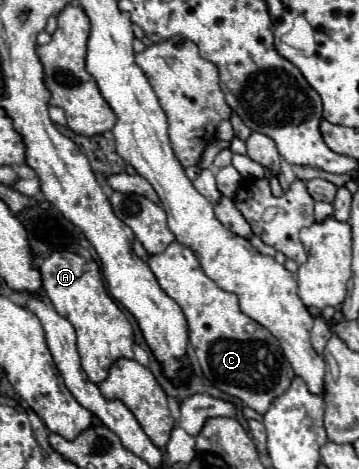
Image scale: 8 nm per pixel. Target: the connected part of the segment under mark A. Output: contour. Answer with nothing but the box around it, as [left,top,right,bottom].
[39,252,133,382]

